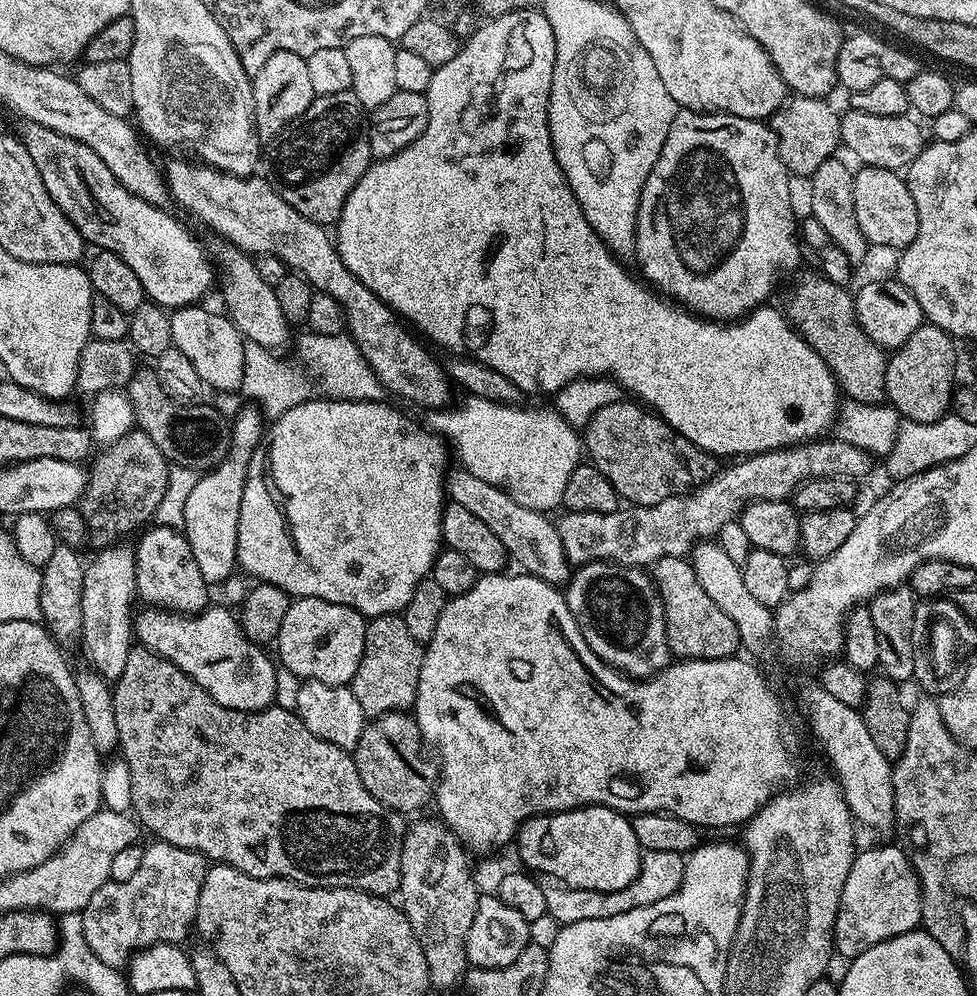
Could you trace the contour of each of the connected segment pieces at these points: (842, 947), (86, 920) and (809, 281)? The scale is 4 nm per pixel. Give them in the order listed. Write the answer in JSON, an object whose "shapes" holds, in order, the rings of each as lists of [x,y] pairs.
{"shapes":[[[[884,844],[881,848],[868,848],[857,851],[854,862],[850,866],[850,874],[846,874],[846,886],[842,886],[842,898],[838,902],[838,914],[832,931],[832,943],[835,955],[845,956],[851,962],[858,954],[870,950],[870,946],[878,946],[878,942],[886,942],[886,938],[894,938],[903,932],[914,932],[921,927],[920,911],[920,878],[911,859],[900,848],[892,844]]],[[[163,842],[144,848],[142,866],[126,882],[109,879],[82,913],[82,930],[90,950],[106,966],[123,969],[136,953],[155,944],[180,944],[193,931],[198,910],[198,894],[210,864],[194,850],[182,850]]],[[[819,270],[803,272],[795,277],[796,285],[788,296],[787,319],[794,325],[795,331],[803,336],[804,341],[820,355],[822,362],[826,362],[839,391],[847,399],[867,404],[885,403],[884,383],[888,356],[885,349],[879,348],[870,334],[862,330],[856,317],[853,293],[845,286],[830,282]]]]}

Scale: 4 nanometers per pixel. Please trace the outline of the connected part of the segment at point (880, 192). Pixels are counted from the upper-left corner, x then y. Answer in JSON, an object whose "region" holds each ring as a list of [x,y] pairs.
{"region":[[[861,167],[853,175],[854,182],[854,215],[858,218],[858,227],[866,234],[869,245],[881,244],[884,248],[902,250],[918,234],[918,206],[914,206],[914,198],[908,189],[908,181],[899,171],[891,172],[885,168]]]}

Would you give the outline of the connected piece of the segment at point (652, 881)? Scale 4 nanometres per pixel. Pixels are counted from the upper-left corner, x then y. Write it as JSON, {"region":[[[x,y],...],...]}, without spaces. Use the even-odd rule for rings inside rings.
{"region":[[[654,850],[653,852],[644,852],[640,857],[640,869],[630,882],[622,890],[613,892],[603,892],[602,890],[582,890],[581,888],[572,888],[569,884],[562,884],[558,880],[544,878],[540,880],[542,894],[546,894],[546,910],[560,926],[573,924],[574,922],[590,922],[598,918],[614,918],[618,914],[626,914],[626,910],[638,910],[638,906],[650,906],[654,902],[662,902],[662,898],[670,898],[682,886],[682,874],[684,873],[685,857],[678,852],[670,850]]]}

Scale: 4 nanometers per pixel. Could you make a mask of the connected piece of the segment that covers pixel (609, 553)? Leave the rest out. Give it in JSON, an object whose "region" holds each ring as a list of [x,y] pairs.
{"region":[[[821,438],[791,448],[775,448],[773,452],[759,452],[753,456],[737,459],[729,468],[721,467],[712,479],[682,496],[671,496],[654,506],[621,506],[617,512],[610,514],[590,514],[589,512],[565,511],[564,517],[558,520],[558,529],[564,557],[569,565],[579,566],[595,560],[608,560],[612,564],[628,564],[632,568],[655,566],[662,558],[671,556],[687,557],[697,542],[708,542],[719,537],[726,522],[737,519],[740,511],[755,500],[788,500],[802,482],[809,478],[834,478],[847,476],[849,480],[859,481],[871,470],[873,457],[850,442],[835,438]]]}

